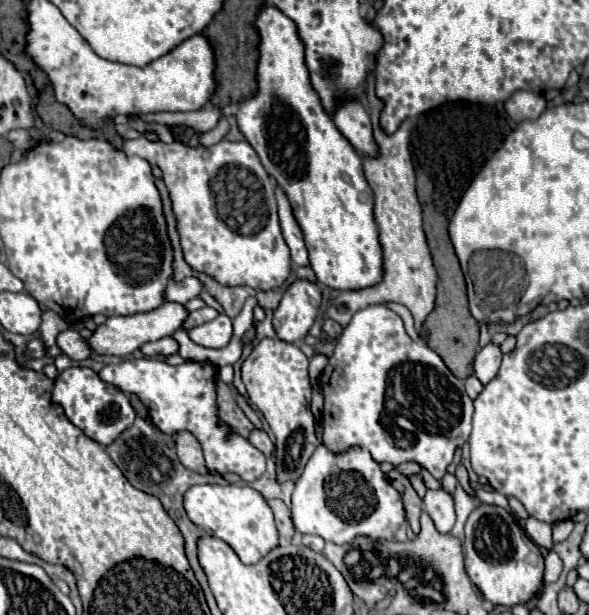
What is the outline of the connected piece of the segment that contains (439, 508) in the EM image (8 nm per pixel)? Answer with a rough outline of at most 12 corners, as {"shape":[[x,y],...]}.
{"shape":[[427,490],[423,504],[441,534],[455,524],[453,498]]}

